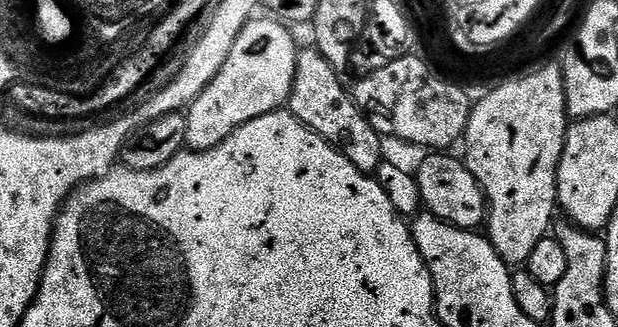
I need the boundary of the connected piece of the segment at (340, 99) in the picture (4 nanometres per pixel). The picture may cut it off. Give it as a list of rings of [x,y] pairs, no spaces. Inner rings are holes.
[[[314,47],[299,49],[299,58],[295,68],[295,78],[291,88],[289,111],[301,123],[305,123],[314,133],[321,135],[325,140],[344,153],[357,167],[357,171],[368,175],[379,172],[380,165],[385,160],[383,154],[384,138],[367,122],[367,116],[355,106],[355,100],[350,95],[344,78],[337,75],[337,71],[321,55],[321,51]]]

